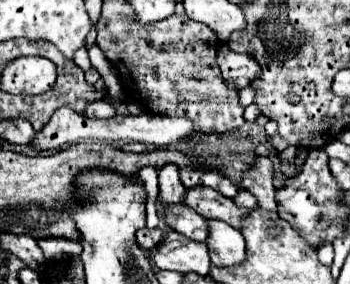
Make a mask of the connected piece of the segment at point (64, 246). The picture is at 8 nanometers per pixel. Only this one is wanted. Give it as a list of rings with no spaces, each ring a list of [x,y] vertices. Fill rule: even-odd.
[[[40,239],[38,241],[40,249],[44,251],[44,257],[48,261],[54,261],[54,259],[62,259],[66,255],[80,255],[82,253],[82,245],[80,241],[68,241],[68,239]]]

